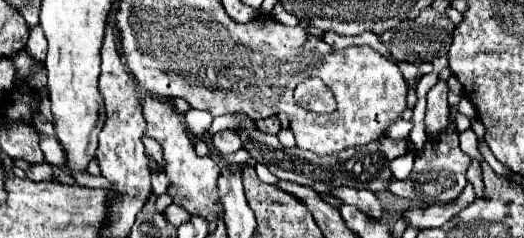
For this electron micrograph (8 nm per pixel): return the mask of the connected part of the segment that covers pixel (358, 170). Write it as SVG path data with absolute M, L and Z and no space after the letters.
M245 116L241 128L241 138L245 140L245 148L251 152L251 156L267 164L267 168L279 178L279 180L291 180L297 184L311 186L315 192L329 192L335 186L351 186L351 188L367 188L371 192L385 192L389 184L393 182L391 174L391 160L403 156L409 152L409 142L407 140L393 140L393 138L381 138L373 140L365 146L355 146L347 148L345 152L339 152L337 156L313 156L313 152L305 152L301 148L285 148L277 140L277 136L271 134L261 134L255 128L255 122Z

